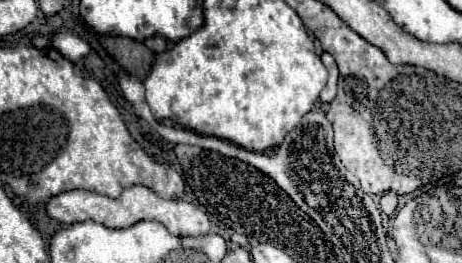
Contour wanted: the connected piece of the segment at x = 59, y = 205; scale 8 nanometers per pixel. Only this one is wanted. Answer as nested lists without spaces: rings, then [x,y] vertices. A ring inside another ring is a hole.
[[[133,185],[133,187],[123,189],[117,199],[111,199],[107,195],[99,195],[99,193],[91,193],[85,189],[65,191],[65,193],[51,197],[45,203],[45,211],[51,219],[65,223],[65,225],[93,219],[105,227],[123,229],[123,227],[129,227],[141,219],[153,219],[153,221],[163,223],[169,229],[169,233],[175,237],[185,237],[185,235],[193,237],[193,235],[209,233],[209,213],[203,206],[187,203],[181,199],[161,199],[151,189],[147,189],[143,185]]]

